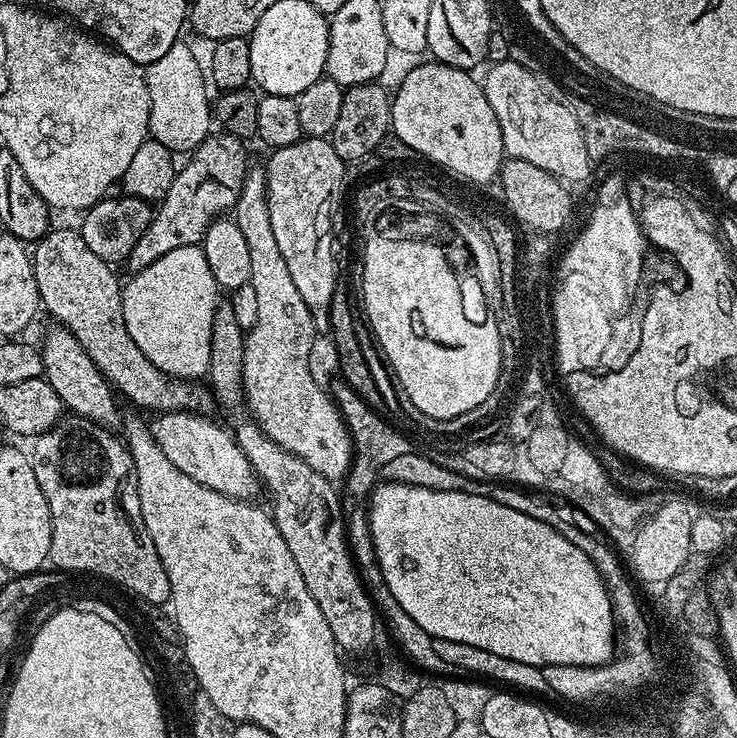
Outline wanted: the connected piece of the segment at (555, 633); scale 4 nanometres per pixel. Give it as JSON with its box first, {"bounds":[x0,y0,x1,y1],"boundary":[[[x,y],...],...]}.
{"bounds":[366,482,614,668],"boundary":[[[380,482],[375,485],[366,504],[368,529],[372,535],[374,554],[377,555],[378,566],[382,577],[394,594],[398,606],[410,614],[414,622],[437,640],[448,639],[450,642],[469,643],[481,650],[490,650],[490,654],[499,654],[502,658],[514,658],[514,662],[526,662],[535,668],[548,666],[584,666],[599,668],[607,664],[614,656],[614,617],[612,603],[608,597],[608,588],[598,574],[594,562],[570,538],[562,538],[558,530],[554,530],[546,522],[538,522],[538,518],[530,518],[528,514],[518,514],[518,510],[510,510],[510,506],[502,506],[502,502],[490,502],[490,498],[465,492],[450,490],[430,490],[422,486],[403,482]]]}

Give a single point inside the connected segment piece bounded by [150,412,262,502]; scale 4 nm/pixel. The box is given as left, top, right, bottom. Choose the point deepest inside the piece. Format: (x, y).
(205, 451)

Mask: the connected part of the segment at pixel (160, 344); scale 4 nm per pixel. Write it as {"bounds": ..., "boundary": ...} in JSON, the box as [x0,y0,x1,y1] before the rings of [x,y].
{"bounds":[123,244,218,381],"boundary":[[[200,244],[194,246],[178,246],[178,250],[170,250],[170,254],[162,254],[158,262],[150,262],[146,270],[135,273],[132,281],[123,285],[124,325],[138,342],[138,350],[158,366],[168,376],[176,380],[199,381],[207,377],[210,366],[210,326],[214,326],[214,314],[218,303],[218,285],[214,278],[214,270],[210,270],[210,262],[206,262],[206,254]]]}

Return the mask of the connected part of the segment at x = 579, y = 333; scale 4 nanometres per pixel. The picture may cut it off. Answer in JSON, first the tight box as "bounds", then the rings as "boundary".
{"bounds":[550,180,650,374],"boundary":[[[620,180],[598,184],[595,191],[597,204],[593,206],[584,229],[577,234],[576,241],[565,250],[556,272],[554,268],[554,283],[550,288],[554,363],[564,374],[597,370],[616,372],[630,362],[642,338],[642,301],[646,296],[642,284],[648,272],[650,245],[644,235],[641,217],[628,201],[630,190],[622,186]]]}

